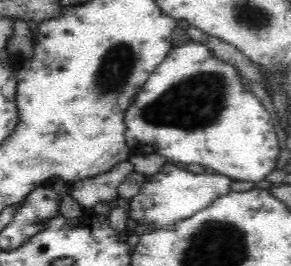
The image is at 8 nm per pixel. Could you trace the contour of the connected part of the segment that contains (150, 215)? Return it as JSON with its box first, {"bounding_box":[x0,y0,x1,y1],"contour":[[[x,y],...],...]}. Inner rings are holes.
{"bounding_box":[129,164,235,236],"contour":[[[171,164],[161,166],[159,172],[146,178],[139,194],[129,201],[131,220],[135,221],[135,233],[139,236],[148,225],[173,225],[176,221],[194,216],[214,203],[219,196],[227,195],[233,189],[231,184],[235,183],[222,173],[187,172]]]}

